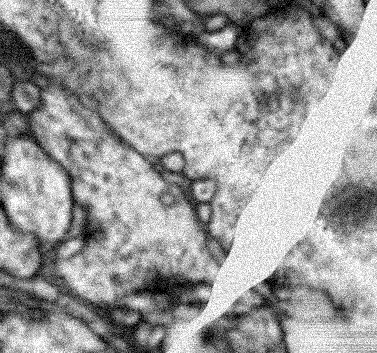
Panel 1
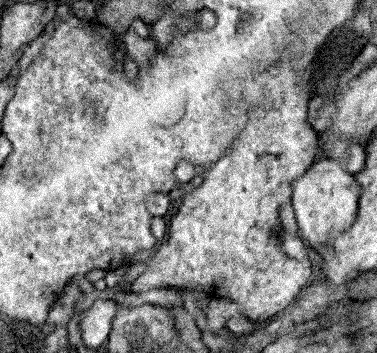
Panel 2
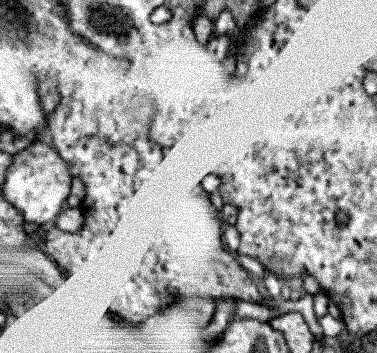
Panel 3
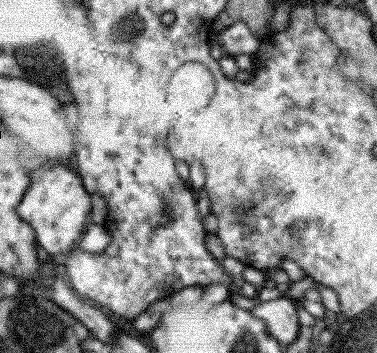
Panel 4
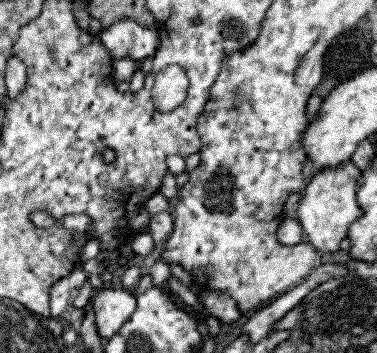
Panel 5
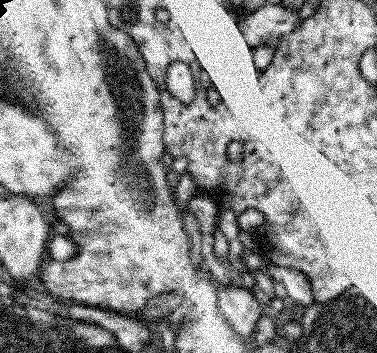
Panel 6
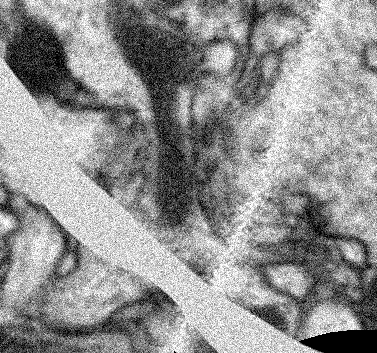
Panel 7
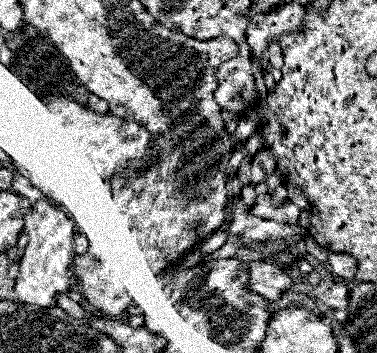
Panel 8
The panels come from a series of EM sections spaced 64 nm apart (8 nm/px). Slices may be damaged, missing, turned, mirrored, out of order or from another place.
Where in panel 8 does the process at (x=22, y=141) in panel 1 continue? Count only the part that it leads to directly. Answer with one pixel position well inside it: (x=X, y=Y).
(x=47, y=258)

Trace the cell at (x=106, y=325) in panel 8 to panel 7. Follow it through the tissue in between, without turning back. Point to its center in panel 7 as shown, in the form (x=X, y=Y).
(x=115, y=349)

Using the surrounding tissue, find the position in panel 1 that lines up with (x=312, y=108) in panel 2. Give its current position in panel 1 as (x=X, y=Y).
(x=35, y=93)

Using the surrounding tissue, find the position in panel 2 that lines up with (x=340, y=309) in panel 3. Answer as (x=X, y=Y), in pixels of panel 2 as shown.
(x=54, y=298)

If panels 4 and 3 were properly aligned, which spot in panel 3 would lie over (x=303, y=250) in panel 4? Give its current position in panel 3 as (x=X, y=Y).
(x=317, y=252)

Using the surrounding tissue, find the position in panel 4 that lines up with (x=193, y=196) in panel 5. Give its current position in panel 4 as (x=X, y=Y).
(x=189, y=215)

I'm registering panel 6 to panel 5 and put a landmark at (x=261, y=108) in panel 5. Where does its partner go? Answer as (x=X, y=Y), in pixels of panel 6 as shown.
(x=102, y=112)

